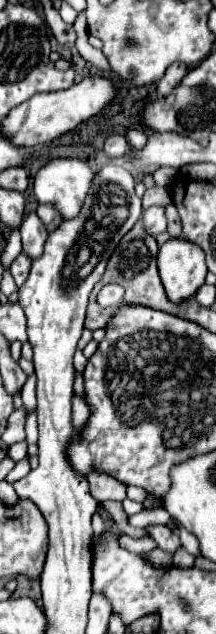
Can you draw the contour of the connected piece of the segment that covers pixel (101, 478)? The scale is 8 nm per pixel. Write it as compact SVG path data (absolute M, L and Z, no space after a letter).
M89 473L87 477L89 481L89 489L93 493L93 497L101 503L105 499L113 499L113 501L123 501L125 495L125 485L119 483L117 479L109 477L107 473Z

